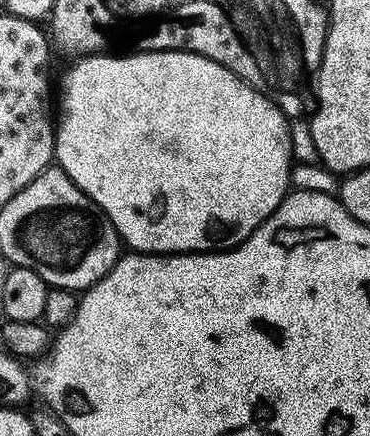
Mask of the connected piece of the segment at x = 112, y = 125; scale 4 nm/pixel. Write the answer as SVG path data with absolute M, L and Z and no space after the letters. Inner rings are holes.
M164 49L158 53L129 51L126 57L112 57L109 53L112 52L97 51L89 55L93 57L85 57L82 61L75 62L74 65L70 67L69 74L65 77L65 82L61 85L61 113L59 109L59 116L55 121L56 164L105 212L105 214L107 214L109 221L115 227L115 231L121 236L122 242L124 242L130 250L138 253L211 253L222 249L233 249L236 245L242 245L242 243L272 215L275 211L275 207L279 207L279 203L291 189L291 170L295 164L295 158L293 158L293 141L289 138L290 122L287 120L285 114L282 113L278 105L266 96L266 94L261 93L258 89L251 88L246 81L235 76L227 67L223 67L219 63L215 63L211 59L207 59L198 53L182 53L179 49Z

